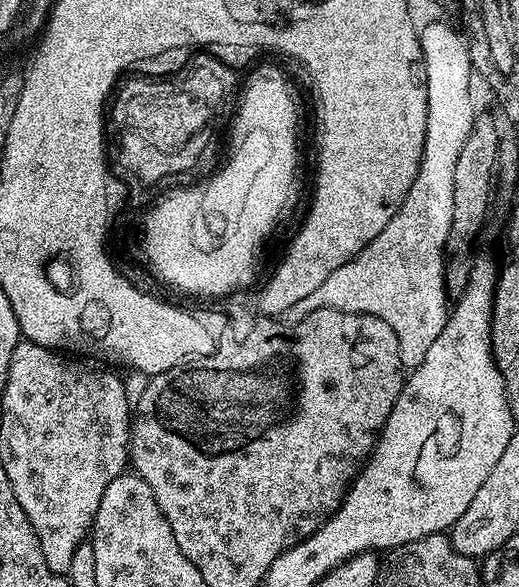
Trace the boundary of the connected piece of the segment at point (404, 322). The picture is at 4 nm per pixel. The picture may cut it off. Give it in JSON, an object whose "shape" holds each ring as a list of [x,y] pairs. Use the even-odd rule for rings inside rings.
{"shape":[[[432,20],[425,28],[419,29],[420,59],[426,66],[426,90],[428,91],[428,117],[426,118],[426,142],[422,150],[422,162],[418,170],[418,178],[414,178],[414,186],[410,186],[410,194],[406,194],[406,202],[386,222],[382,234],[374,238],[374,242],[366,245],[350,262],[338,266],[318,290],[314,290],[307,298],[302,298],[294,306],[289,306],[282,317],[286,324],[302,322],[314,310],[333,308],[343,312],[370,314],[374,318],[382,318],[390,330],[394,330],[394,338],[398,338],[398,354],[405,369],[418,367],[422,358],[426,358],[430,346],[442,334],[442,326],[446,326],[450,311],[450,297],[444,288],[444,266],[446,263],[445,248],[447,235],[450,234],[453,217],[454,166],[457,165],[458,154],[465,145],[466,138],[474,126],[478,108],[472,105],[472,78],[474,71],[468,53],[467,39],[458,31],[440,20]]]}

